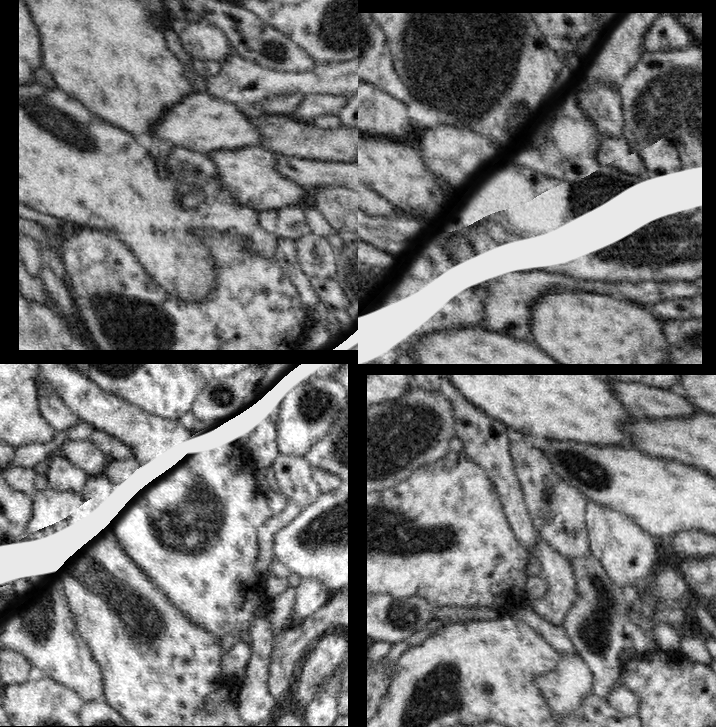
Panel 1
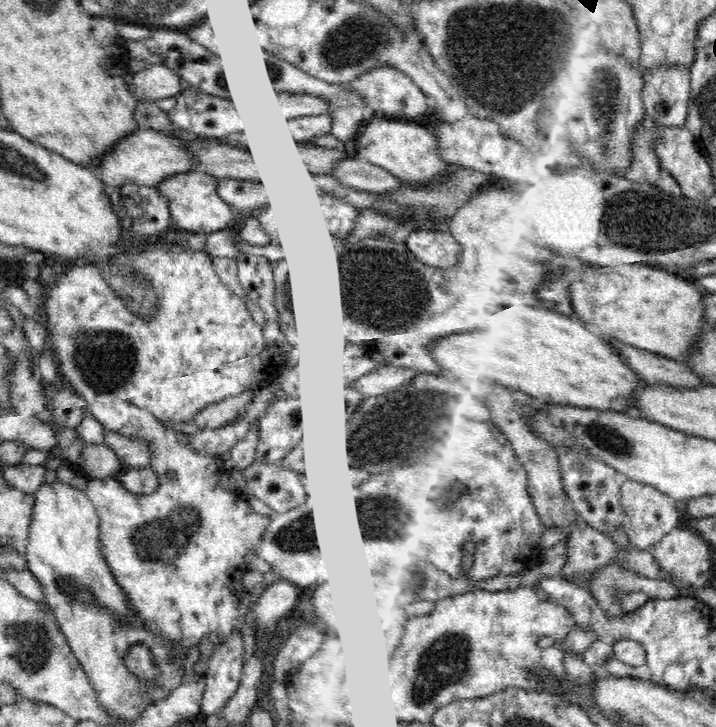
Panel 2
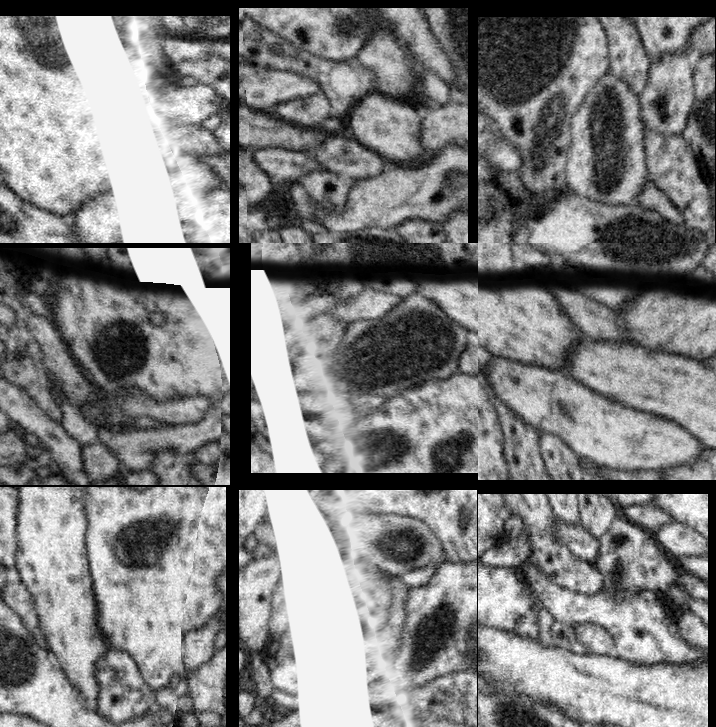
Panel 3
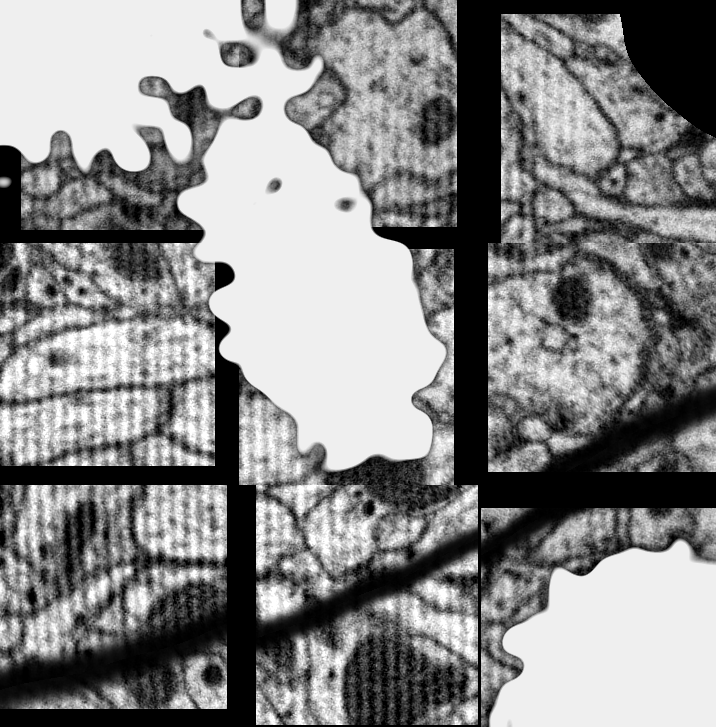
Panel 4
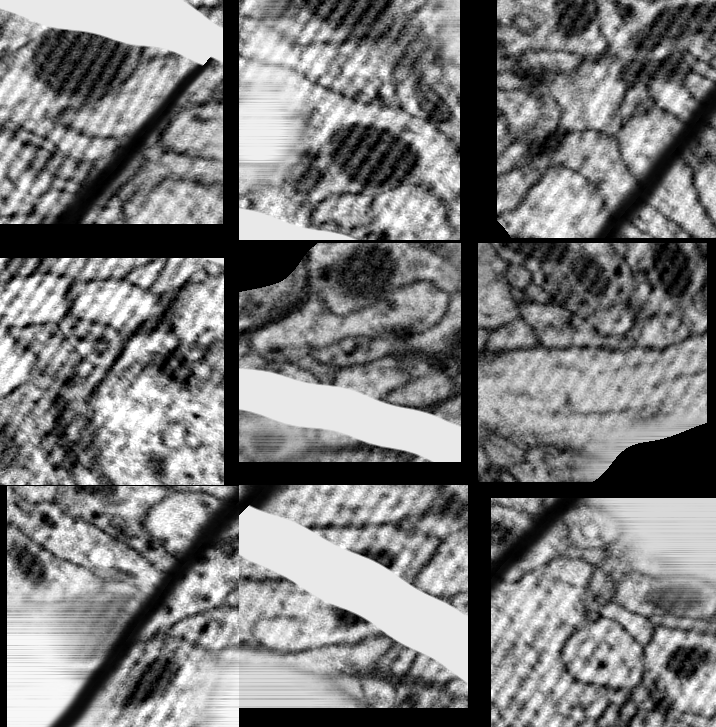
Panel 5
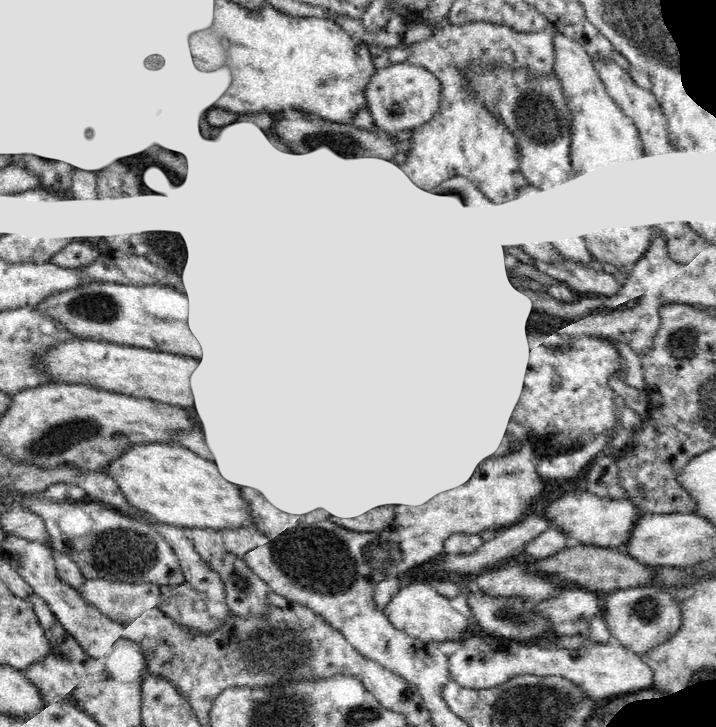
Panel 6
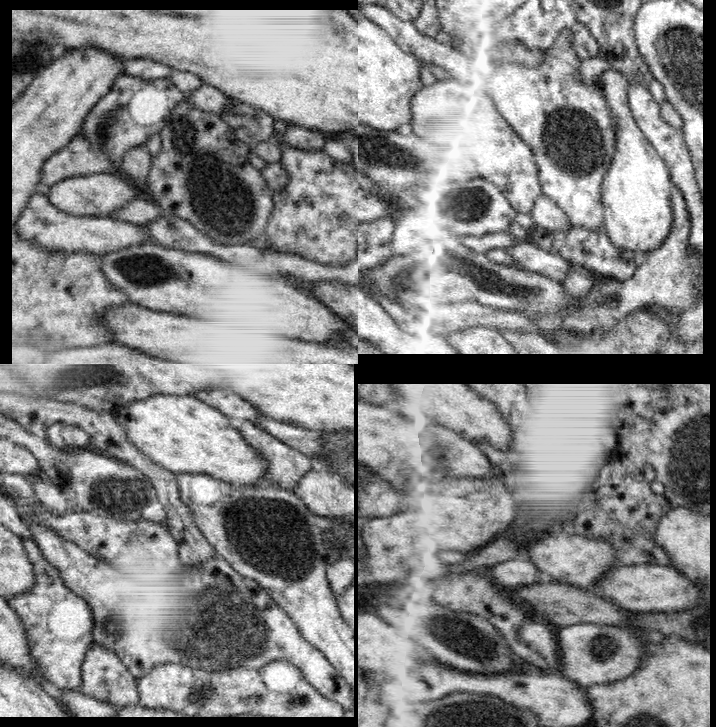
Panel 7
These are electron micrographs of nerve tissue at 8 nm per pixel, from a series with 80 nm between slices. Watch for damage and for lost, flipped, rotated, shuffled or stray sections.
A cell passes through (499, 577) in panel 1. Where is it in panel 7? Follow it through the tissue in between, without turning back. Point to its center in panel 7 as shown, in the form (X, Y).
(322, 212)

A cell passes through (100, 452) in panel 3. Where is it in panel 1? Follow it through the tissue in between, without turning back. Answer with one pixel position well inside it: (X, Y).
(85, 454)

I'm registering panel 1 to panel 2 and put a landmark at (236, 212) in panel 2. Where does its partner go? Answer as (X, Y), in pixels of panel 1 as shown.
(285, 189)

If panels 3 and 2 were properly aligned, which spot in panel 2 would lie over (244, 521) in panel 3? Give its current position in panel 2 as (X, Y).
(245, 557)

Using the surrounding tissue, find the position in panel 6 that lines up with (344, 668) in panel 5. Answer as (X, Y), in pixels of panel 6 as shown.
(111, 262)

